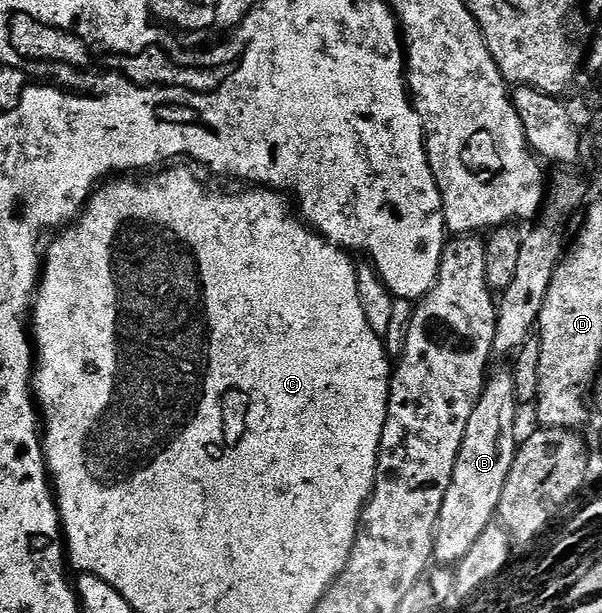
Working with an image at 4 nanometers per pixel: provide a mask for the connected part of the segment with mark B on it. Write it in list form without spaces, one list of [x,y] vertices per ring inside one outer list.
[[[493,369],[487,375],[478,404],[474,404],[474,412],[470,412],[470,424],[466,424],[466,436],[462,436],[462,448],[458,452],[458,460],[454,464],[452,483],[446,492],[446,500],[442,500],[442,512],[436,525],[436,548],[434,551],[435,561],[440,564],[458,563],[460,559],[467,556],[483,530],[494,522],[503,485],[506,484],[511,464],[514,462],[518,445],[518,437],[516,438],[518,403],[514,392],[514,380],[511,369],[495,370]]]

